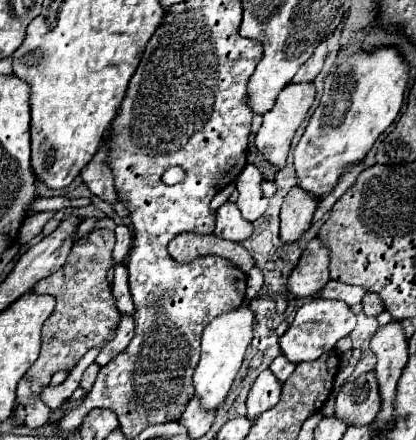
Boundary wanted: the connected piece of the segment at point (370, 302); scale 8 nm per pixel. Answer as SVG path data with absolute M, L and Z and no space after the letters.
M367 293L367 295L363 297L361 305L363 305L363 313L365 313L365 315L373 315L373 317L377 317L377 315L385 309L385 307L383 307L383 301L379 299L377 293Z

